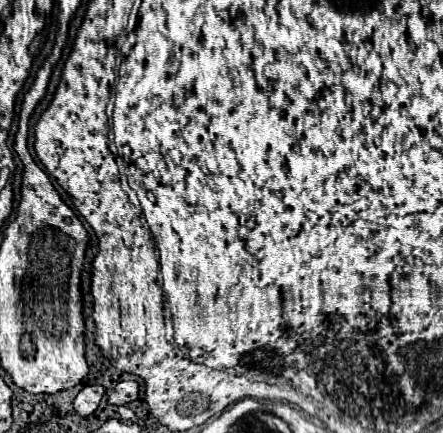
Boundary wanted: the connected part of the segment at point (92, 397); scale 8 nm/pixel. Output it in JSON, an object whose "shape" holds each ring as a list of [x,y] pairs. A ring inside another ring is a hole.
{"shape":[[[88,385],[88,387],[84,387],[84,389],[76,395],[76,399],[74,399],[74,409],[76,409],[76,413],[82,415],[82,417],[92,415],[92,413],[96,411],[102,395],[104,395],[104,387],[100,387],[100,385]]]}

